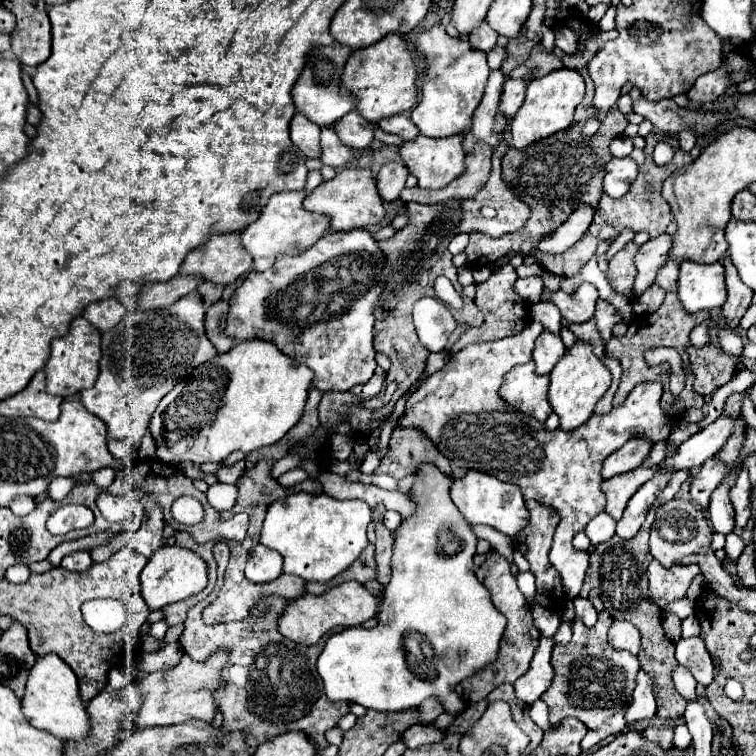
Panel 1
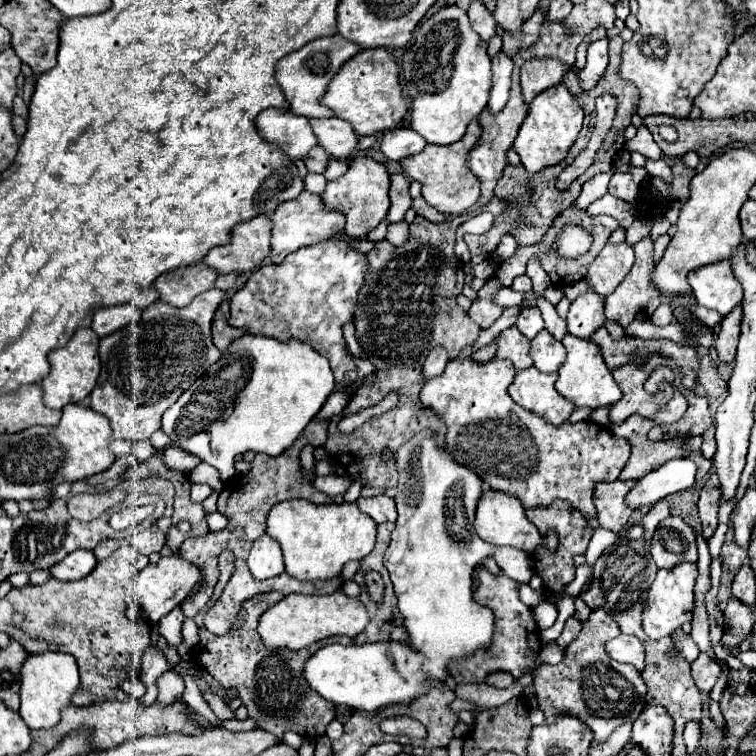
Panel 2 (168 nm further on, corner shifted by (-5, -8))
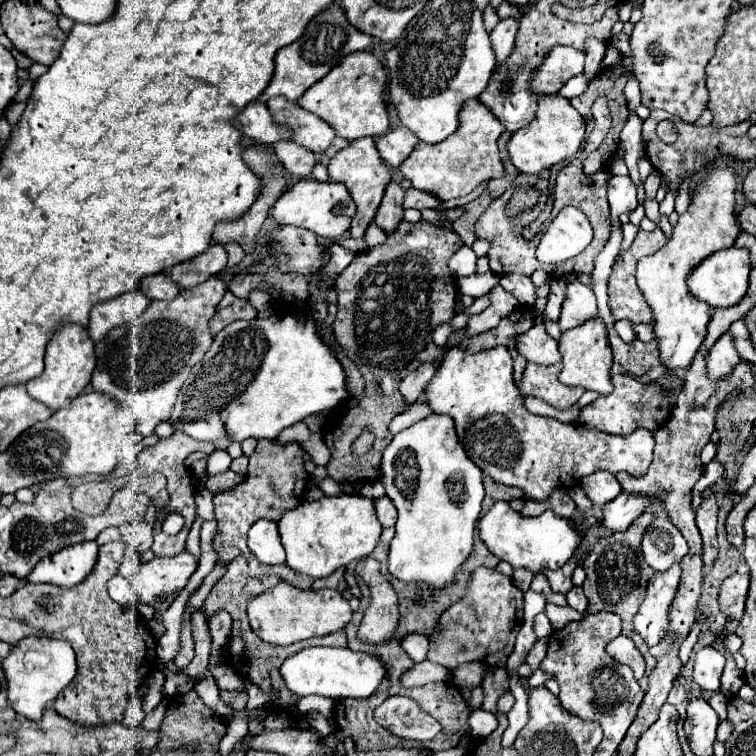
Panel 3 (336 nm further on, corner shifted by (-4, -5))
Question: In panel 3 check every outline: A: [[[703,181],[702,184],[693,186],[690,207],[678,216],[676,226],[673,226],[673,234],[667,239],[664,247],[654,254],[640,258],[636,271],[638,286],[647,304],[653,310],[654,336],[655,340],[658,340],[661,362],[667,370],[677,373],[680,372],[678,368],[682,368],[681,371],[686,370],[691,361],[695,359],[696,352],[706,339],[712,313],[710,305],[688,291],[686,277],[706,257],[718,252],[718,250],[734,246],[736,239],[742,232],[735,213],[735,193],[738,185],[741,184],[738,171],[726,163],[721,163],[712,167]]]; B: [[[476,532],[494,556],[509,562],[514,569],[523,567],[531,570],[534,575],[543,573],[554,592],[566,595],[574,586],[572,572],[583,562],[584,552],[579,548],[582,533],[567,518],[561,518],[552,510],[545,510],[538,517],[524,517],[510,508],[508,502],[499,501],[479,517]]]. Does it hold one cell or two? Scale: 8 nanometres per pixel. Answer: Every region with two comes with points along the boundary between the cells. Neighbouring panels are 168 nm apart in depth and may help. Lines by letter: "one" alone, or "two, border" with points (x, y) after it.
A: one
B: two, border (578, 546), (561, 566), (554, 569), (546, 568), (543, 572)

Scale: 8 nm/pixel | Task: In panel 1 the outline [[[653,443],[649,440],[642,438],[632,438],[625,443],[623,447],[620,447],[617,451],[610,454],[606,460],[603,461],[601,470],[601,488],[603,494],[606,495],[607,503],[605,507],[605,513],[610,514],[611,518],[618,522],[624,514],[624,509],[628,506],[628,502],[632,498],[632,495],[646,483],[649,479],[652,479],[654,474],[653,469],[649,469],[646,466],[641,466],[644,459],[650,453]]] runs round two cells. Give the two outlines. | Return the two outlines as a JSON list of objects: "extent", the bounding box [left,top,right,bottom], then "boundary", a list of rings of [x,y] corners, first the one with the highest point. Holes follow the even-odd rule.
[{"extent":[601,438,653,479],"boundary":[[[642,438],[630,439],[623,447],[614,451],[603,461],[601,479],[610,479],[614,474],[619,475],[641,466],[652,446],[653,443],[649,440]]]},{"extent":[601,466,653,522],"boundary":[[[638,466],[619,475],[614,474],[610,479],[602,480],[601,488],[603,494],[606,495],[607,503],[605,513],[610,514],[611,518],[618,522],[624,514],[624,509],[628,506],[628,502],[632,495],[646,483],[652,479],[653,469],[646,466]]]}]

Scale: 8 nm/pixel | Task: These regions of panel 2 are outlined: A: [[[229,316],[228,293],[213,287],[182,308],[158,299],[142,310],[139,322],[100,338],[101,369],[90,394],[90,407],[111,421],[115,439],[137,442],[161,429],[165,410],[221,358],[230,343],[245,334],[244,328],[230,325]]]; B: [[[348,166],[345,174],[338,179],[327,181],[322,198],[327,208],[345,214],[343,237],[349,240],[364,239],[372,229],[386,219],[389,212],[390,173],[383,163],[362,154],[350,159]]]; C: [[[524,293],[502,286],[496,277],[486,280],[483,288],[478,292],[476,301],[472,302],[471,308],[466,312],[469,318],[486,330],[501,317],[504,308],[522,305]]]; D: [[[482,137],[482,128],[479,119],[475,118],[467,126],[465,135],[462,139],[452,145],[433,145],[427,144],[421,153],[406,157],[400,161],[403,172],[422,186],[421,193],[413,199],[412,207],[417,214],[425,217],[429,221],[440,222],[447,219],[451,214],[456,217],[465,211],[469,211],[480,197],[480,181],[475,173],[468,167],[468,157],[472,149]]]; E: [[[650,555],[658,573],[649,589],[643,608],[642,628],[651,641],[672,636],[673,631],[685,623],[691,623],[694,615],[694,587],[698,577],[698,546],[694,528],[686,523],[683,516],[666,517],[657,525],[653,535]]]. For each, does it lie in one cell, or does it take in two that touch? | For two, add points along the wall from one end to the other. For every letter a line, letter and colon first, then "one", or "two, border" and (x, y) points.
A: two, border (227, 298), (218, 305), (211, 320), (211, 341), (221, 352)
B: one
C: two, border (502, 286), (493, 294), (492, 299), (504, 307)
D: two, border (422, 195), (429, 204), (445, 213)
E: two, border (695, 563), (684, 561), (669, 569), (658, 569)

